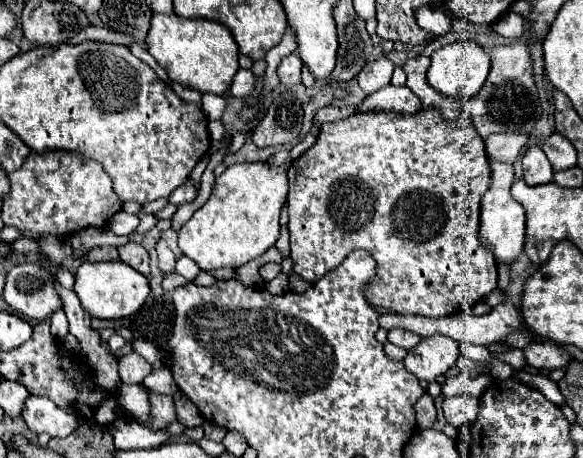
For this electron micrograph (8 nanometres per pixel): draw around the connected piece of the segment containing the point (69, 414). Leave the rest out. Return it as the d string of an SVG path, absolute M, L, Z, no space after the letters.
M31 396L25 402L23 420L35 434L49 434L51 438L67 438L81 424L81 414L75 408L59 408L45 396Z

